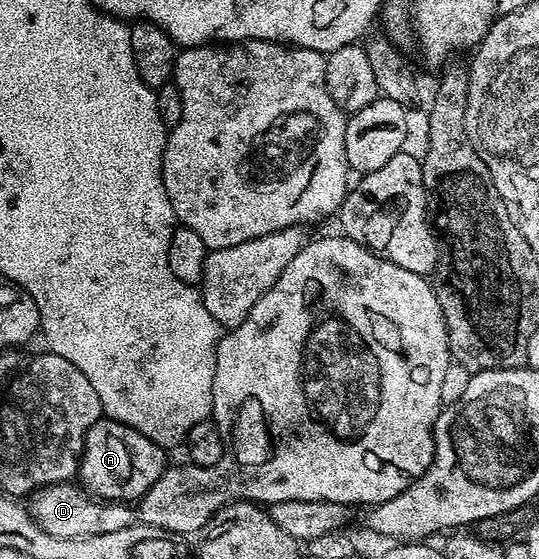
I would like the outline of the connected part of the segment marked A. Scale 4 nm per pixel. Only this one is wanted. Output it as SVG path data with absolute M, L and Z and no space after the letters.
M102 417L85 435L85 448L81 451L81 466L79 468L79 483L88 494L110 501L137 501L142 495L159 481L159 477L167 466L166 448L160 447L155 441L143 437L135 429L131 429L122 423L116 423L114 419Z

